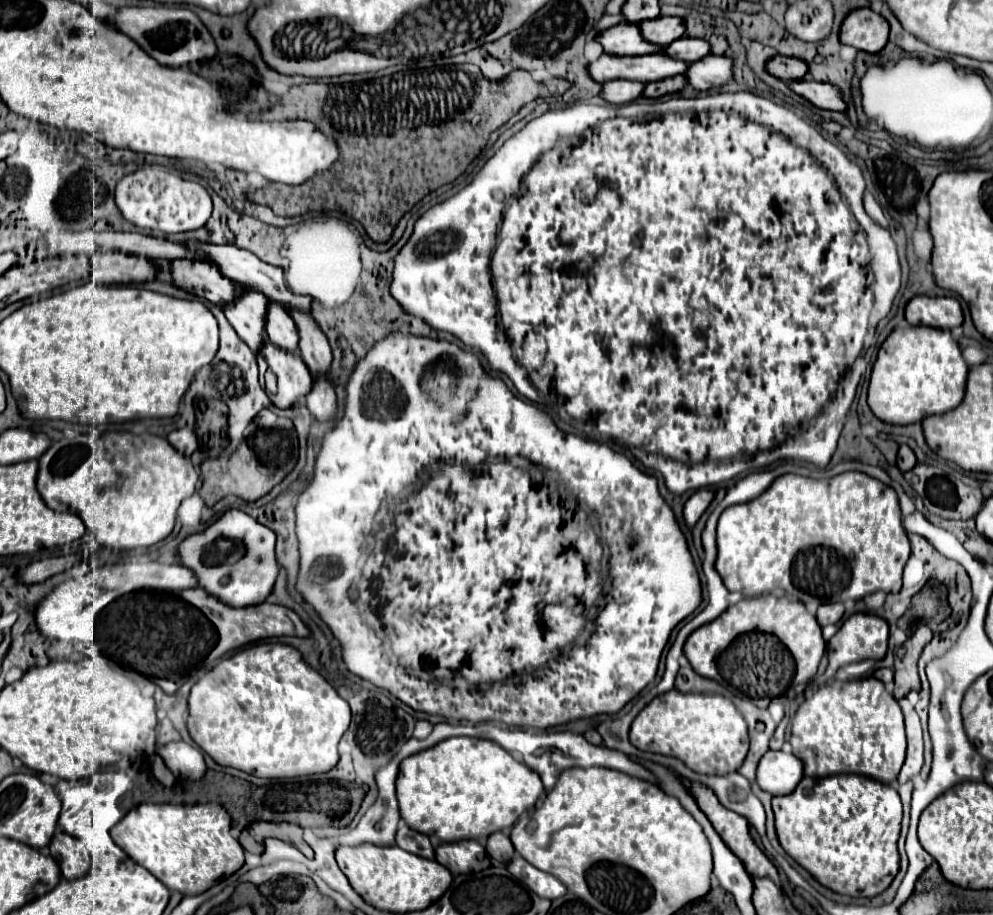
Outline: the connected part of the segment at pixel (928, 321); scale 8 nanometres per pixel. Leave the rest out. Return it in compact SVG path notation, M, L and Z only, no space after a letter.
M916 296L906 306L906 320L912 326L932 326L952 330L954 326L962 324L964 316L956 298Z

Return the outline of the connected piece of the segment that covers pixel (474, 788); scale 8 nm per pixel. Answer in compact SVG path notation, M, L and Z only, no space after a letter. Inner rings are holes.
M446 738L428 750L404 758L396 780L396 796L404 822L410 828L416 828L416 832L428 836L436 834L442 842L458 842L464 838L476 840L512 826L522 812L536 804L542 792L542 780L534 770L514 760L504 748L486 738Z

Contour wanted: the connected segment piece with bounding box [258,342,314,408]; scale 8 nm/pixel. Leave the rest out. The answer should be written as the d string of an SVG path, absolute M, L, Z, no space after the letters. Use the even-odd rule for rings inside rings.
M266 342L266 346L258 352L258 366L260 366L260 384L262 388L266 390L264 386L264 372L266 370L272 370L276 376L278 376L278 394L268 394L270 400L278 406L278 408L292 408L300 396L308 396L310 394L310 388L314 386L314 380L306 368L306 364L302 362L300 356L296 354L290 354L290 352L284 352L276 346L272 346L270 342Z

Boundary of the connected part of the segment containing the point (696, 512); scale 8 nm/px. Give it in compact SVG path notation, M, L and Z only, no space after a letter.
M708 488L698 490L696 494L690 496L690 500L684 504L684 522L688 528L692 528L698 522L698 518L704 514L704 510L712 502L712 498L714 498L714 492Z

